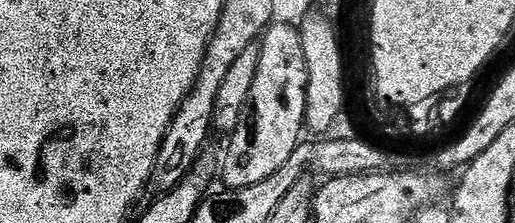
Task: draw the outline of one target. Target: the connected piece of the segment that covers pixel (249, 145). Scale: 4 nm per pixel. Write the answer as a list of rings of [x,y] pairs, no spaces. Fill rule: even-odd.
[[[273,21],[258,42],[260,63],[254,88],[250,88],[248,109],[238,128],[230,136],[228,155],[224,158],[224,186],[241,190],[262,184],[290,160],[305,133],[308,65],[304,55],[304,38],[297,27]]]

